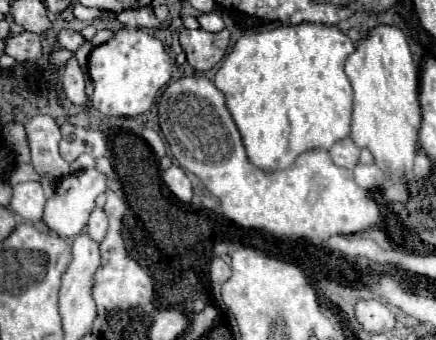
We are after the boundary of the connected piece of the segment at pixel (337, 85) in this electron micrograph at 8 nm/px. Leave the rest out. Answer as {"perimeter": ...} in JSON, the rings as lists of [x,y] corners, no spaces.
{"perimeter":[[[309,22],[255,32],[237,40],[235,48],[215,74],[215,86],[225,94],[227,110],[239,128],[245,152],[253,166],[263,172],[277,172],[281,168],[289,168],[297,156],[313,148],[329,150],[337,140],[349,136],[353,88],[343,72],[343,64],[353,50],[355,44],[335,26]]]}

